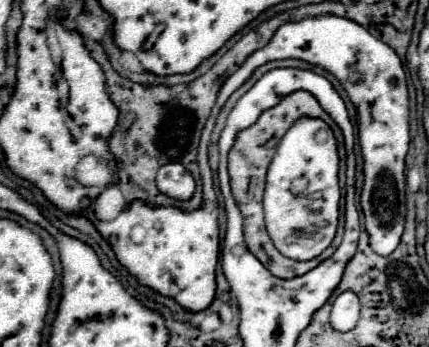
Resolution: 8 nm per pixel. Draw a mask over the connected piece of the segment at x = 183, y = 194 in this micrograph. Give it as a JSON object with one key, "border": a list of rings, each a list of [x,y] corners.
{"border":[[[167,163],[157,173],[157,187],[169,197],[185,201],[193,195],[195,181],[181,163]]]}

